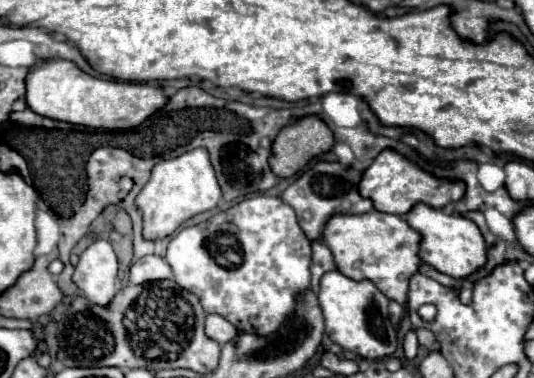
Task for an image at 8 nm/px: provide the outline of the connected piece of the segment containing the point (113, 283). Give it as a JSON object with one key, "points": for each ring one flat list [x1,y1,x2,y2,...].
{"points":[[94,241,74,271,74,283,94,305,110,305,118,293,118,261,108,241]]}

